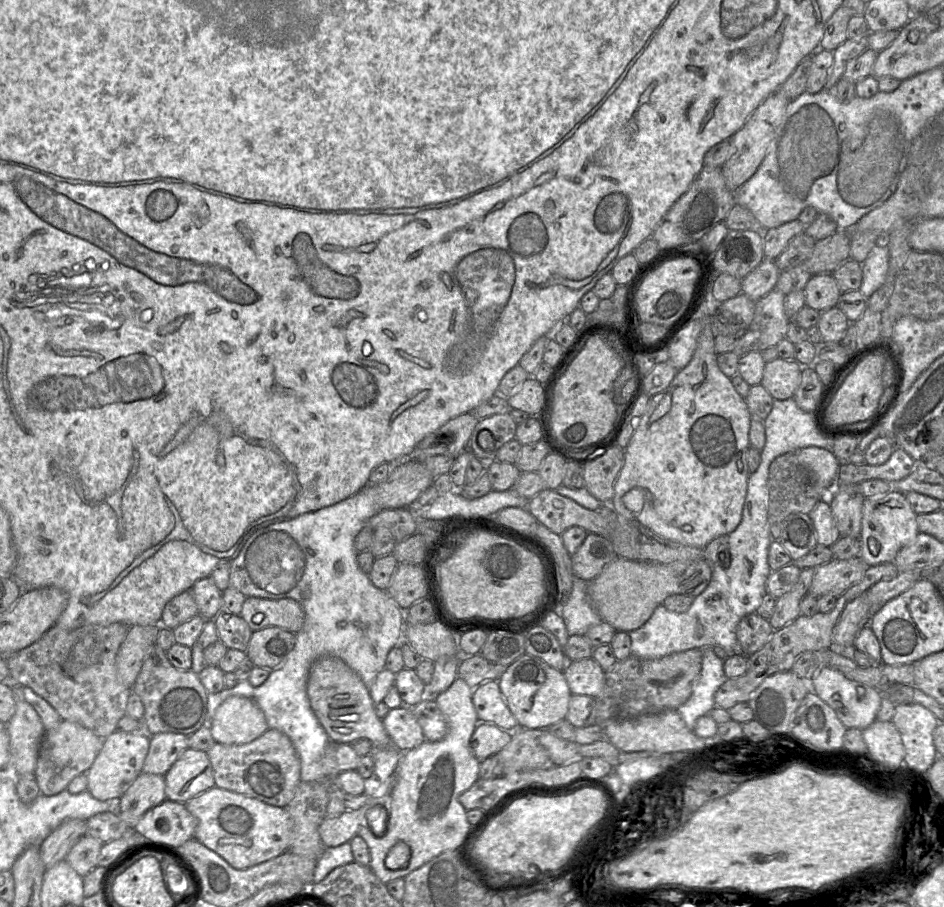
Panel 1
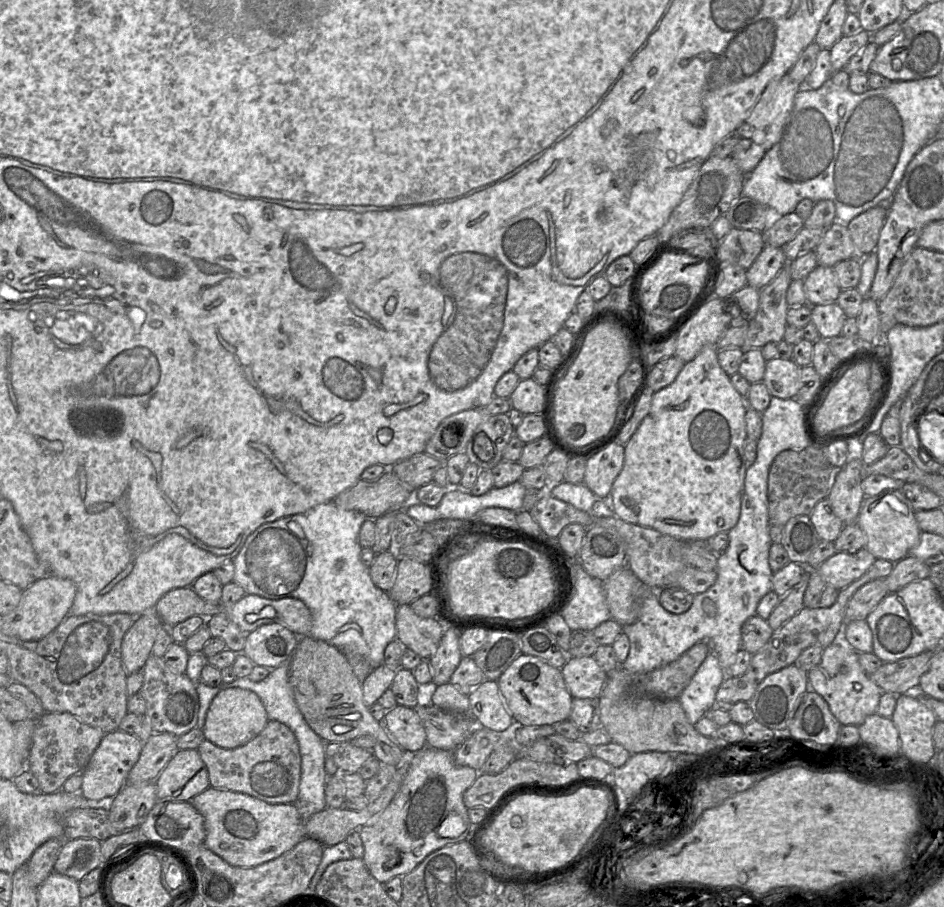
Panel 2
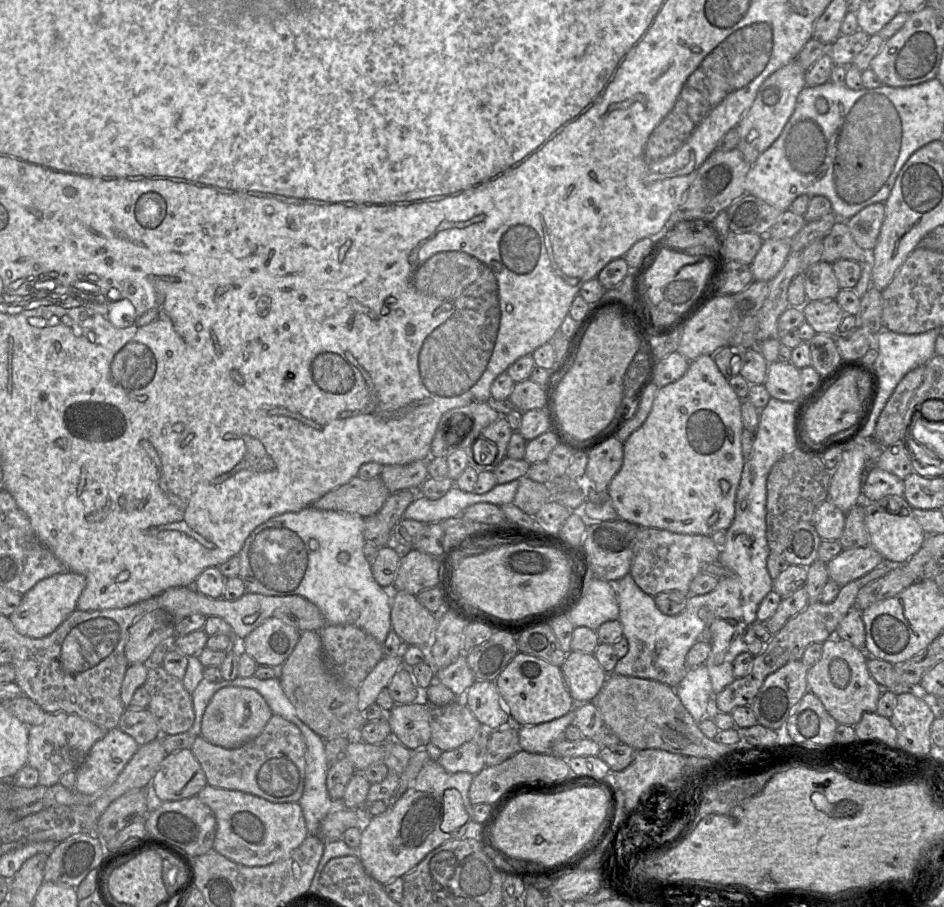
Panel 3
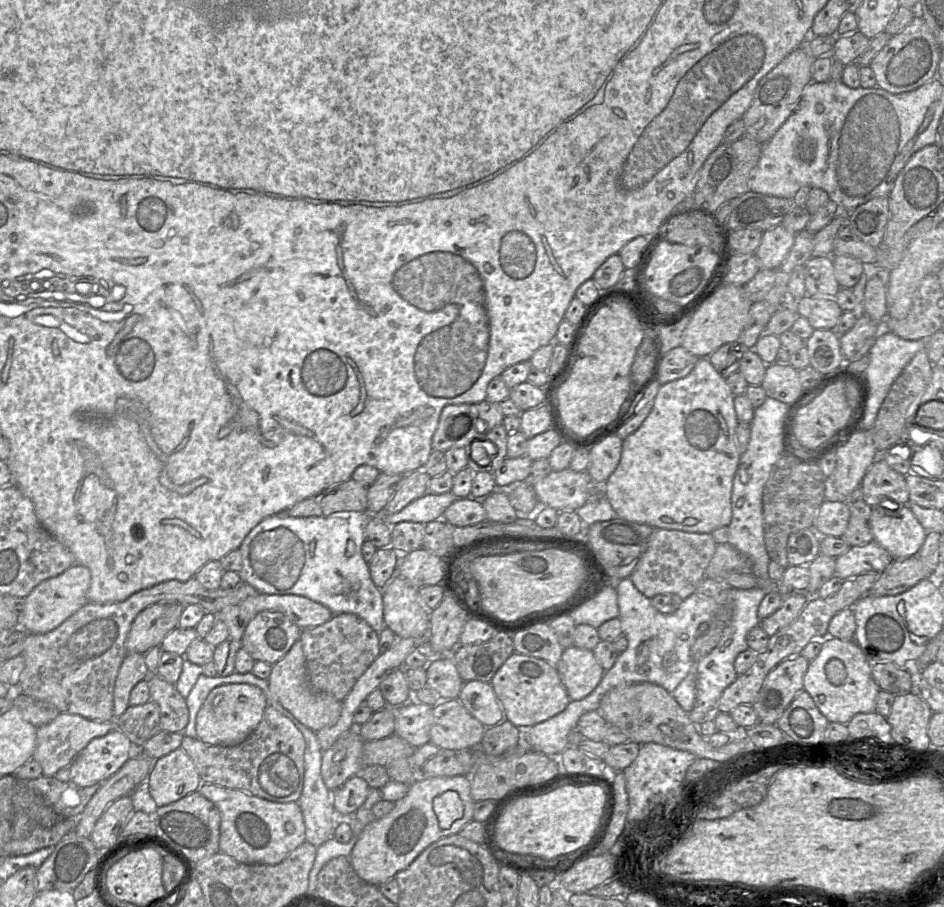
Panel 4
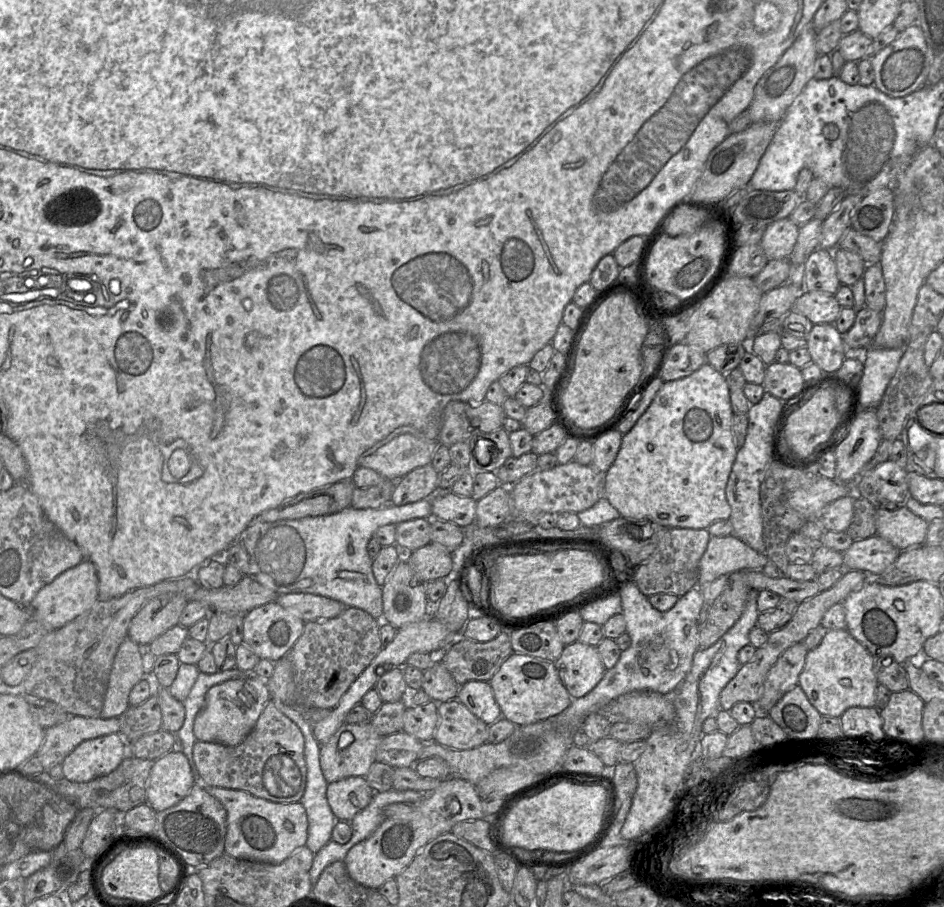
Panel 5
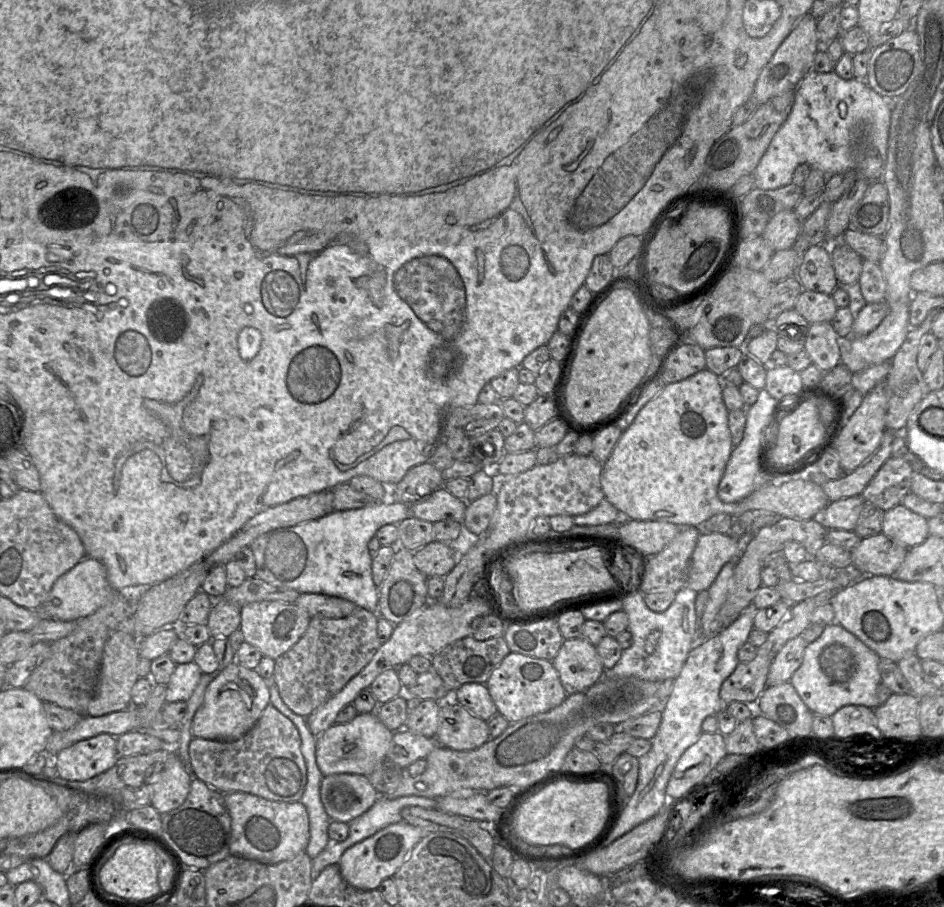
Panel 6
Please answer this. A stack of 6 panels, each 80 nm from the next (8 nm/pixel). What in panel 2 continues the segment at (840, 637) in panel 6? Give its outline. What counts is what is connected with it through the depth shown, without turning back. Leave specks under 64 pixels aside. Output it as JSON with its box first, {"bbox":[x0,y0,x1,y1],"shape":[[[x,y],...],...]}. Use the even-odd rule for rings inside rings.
{"bbox":[807,640,884,725],"shape":[[[840,640],[824,648],[820,663],[807,672],[809,687],[828,703],[841,725],[861,725],[866,717],[876,713],[884,693],[863,670],[858,654]]]}

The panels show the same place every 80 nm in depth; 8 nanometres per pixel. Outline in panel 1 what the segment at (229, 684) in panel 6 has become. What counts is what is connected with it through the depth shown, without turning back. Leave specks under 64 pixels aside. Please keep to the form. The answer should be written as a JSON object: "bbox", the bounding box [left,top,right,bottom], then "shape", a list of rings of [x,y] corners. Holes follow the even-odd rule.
{"bbox":[211,696,269,744],"shape":[[[230,696],[216,709],[211,723],[211,734],[216,743],[247,744],[269,729],[265,715],[250,698]]]}

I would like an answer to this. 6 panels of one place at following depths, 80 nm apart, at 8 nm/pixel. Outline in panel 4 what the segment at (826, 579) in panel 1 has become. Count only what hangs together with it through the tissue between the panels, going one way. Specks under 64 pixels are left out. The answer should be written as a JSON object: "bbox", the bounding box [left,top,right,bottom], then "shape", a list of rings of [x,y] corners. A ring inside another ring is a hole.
{"bbox":[835,540,894,580],"shape":[[[874,540],[865,545],[850,546],[835,559],[835,574],[842,580],[862,573],[883,572],[894,560],[890,553]]]}

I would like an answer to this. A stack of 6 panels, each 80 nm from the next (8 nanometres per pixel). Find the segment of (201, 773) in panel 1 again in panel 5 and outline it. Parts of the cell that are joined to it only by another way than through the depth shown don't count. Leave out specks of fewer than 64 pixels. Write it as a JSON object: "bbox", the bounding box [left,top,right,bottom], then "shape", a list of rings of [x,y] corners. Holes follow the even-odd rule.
{"bbox":[147,748,196,812],"shape":[[[175,748],[154,761],[147,781],[147,804],[156,812],[166,810],[185,798],[196,780],[187,757]]]}

